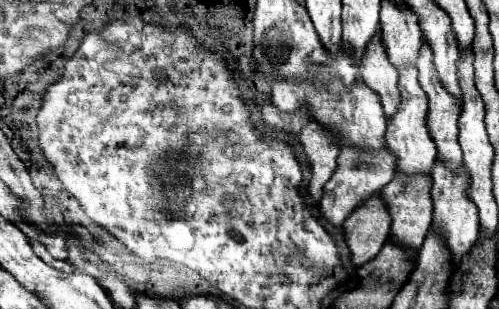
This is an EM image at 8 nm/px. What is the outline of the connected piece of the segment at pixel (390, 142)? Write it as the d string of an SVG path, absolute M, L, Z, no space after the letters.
M414 65L400 69L398 89L402 93L402 103L398 113L392 117L392 121L388 121L388 129L386 129L386 149L392 155L396 155L396 173L402 173L402 175L430 175L432 163L436 161L436 147L426 127L428 97L418 85L416 75L418 71Z

